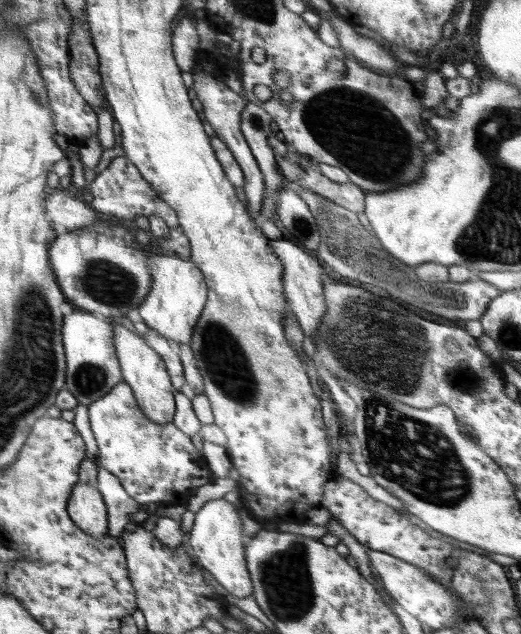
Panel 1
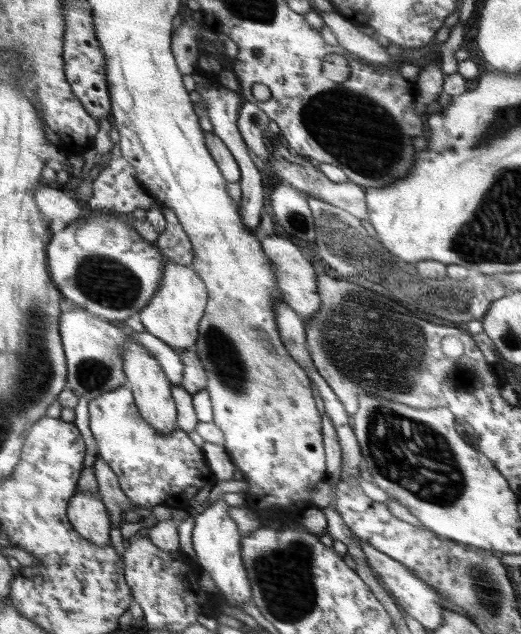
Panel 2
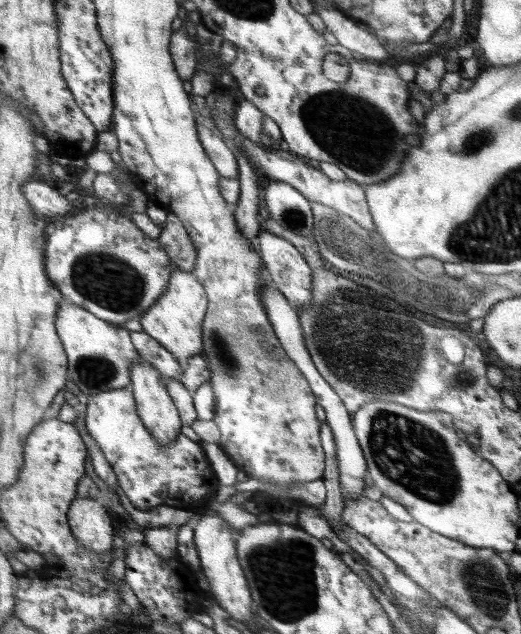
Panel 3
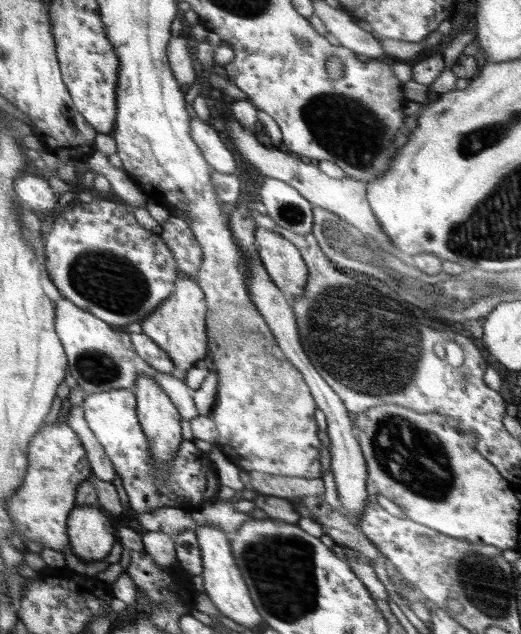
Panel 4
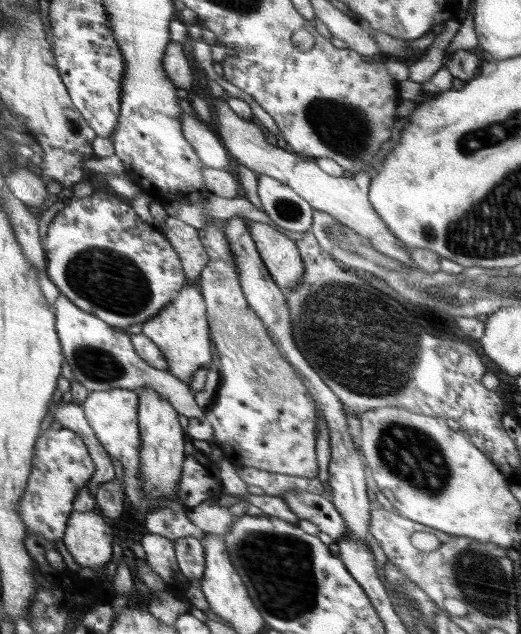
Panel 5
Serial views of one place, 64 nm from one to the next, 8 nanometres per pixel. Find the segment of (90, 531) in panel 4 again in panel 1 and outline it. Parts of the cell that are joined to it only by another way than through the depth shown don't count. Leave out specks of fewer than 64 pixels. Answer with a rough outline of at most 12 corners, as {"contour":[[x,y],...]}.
{"contour":[[80,480],[68,501],[84,532],[105,538],[107,506],[95,483]]}

